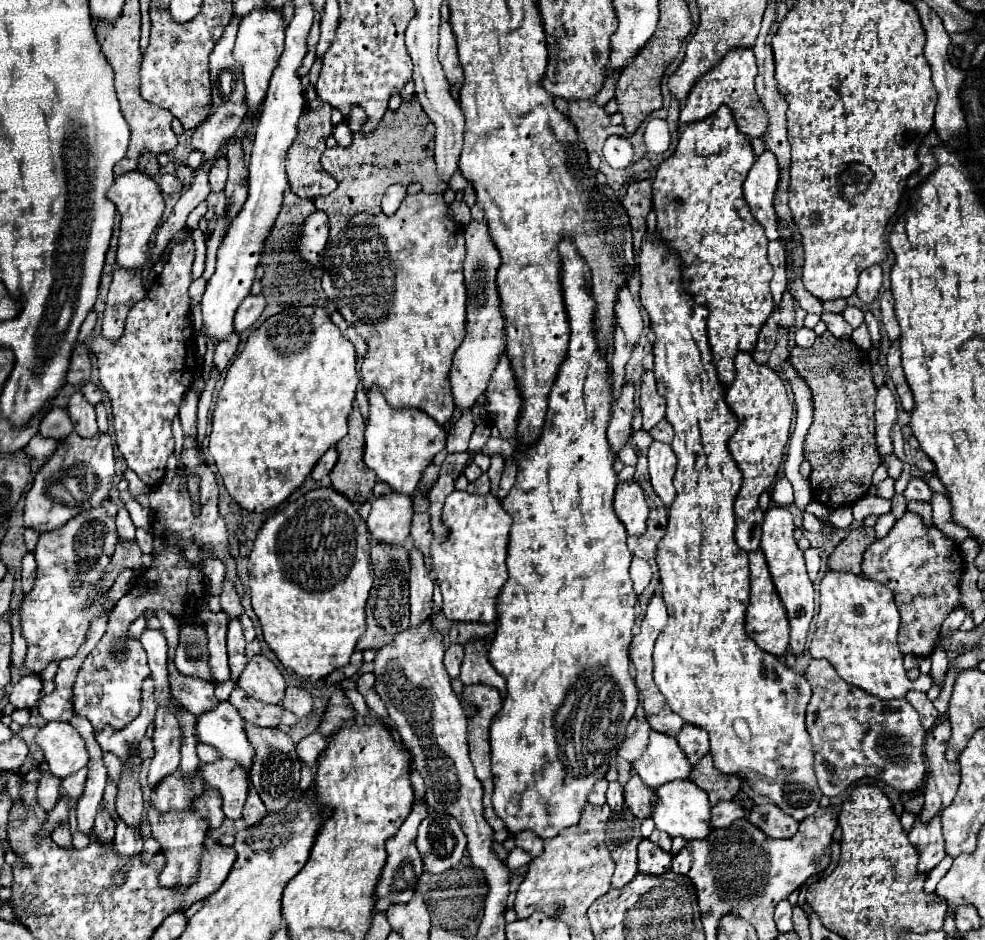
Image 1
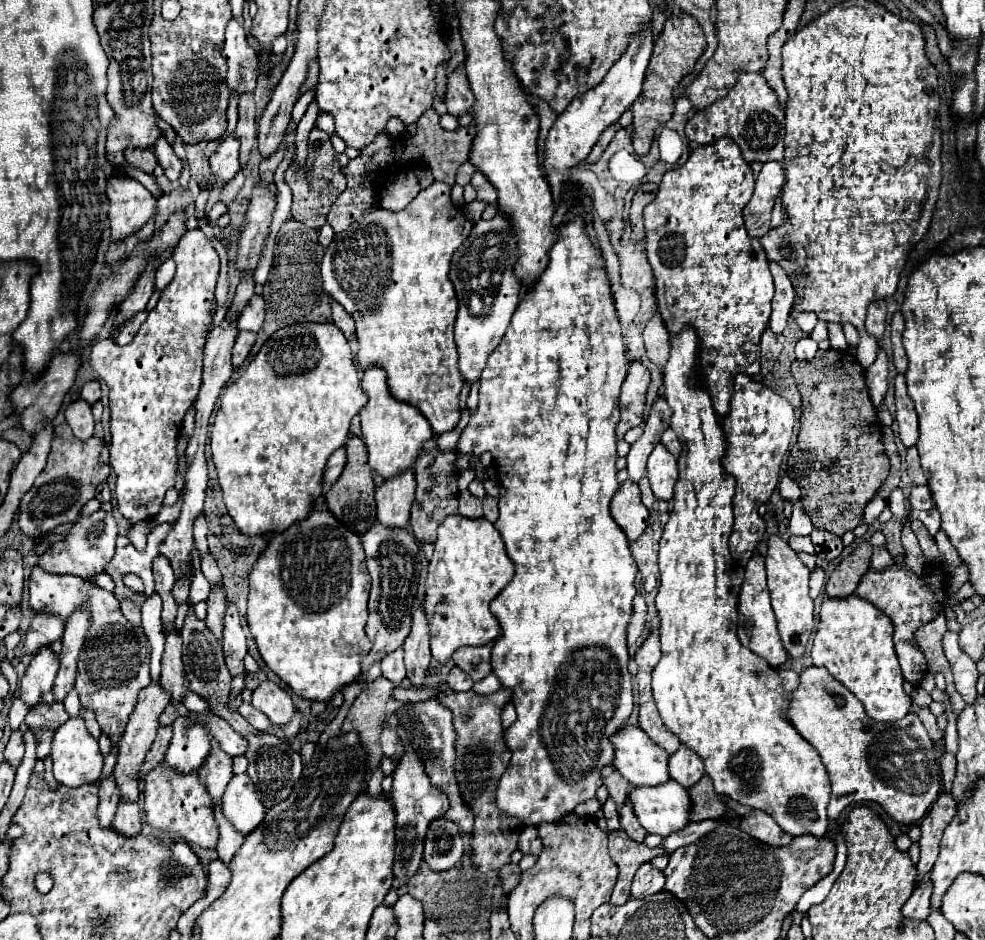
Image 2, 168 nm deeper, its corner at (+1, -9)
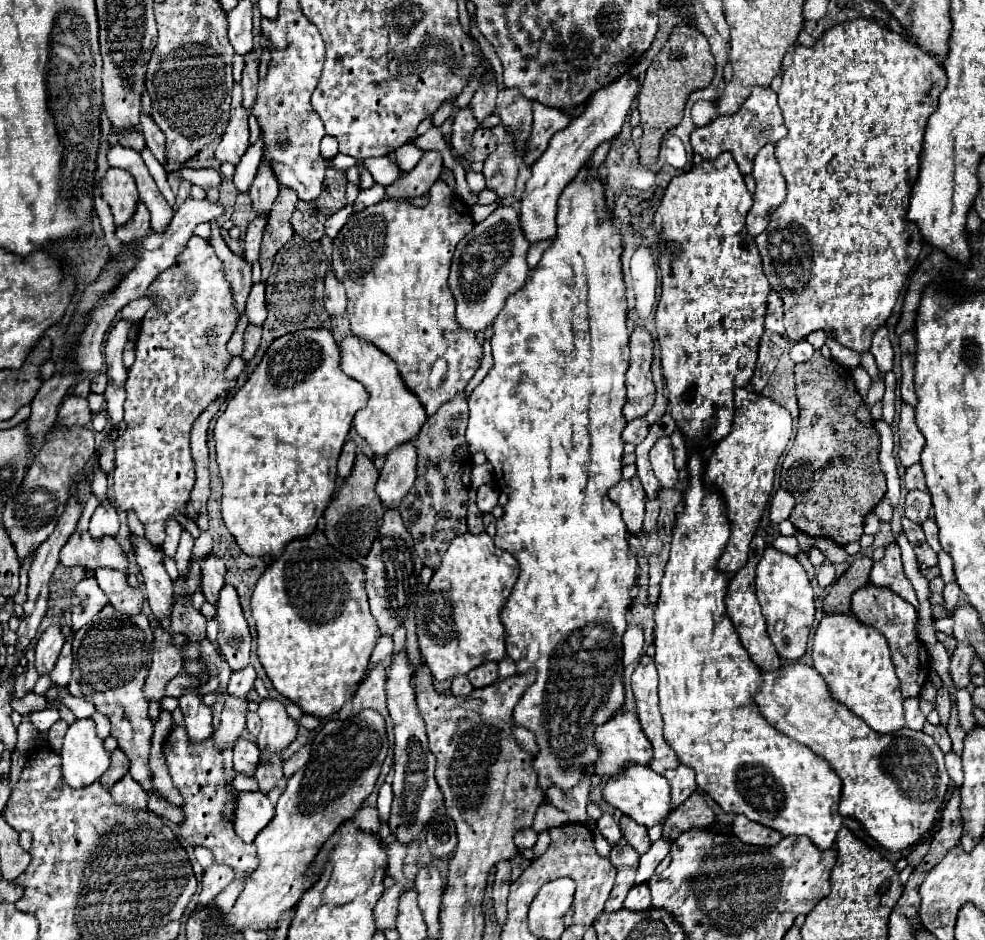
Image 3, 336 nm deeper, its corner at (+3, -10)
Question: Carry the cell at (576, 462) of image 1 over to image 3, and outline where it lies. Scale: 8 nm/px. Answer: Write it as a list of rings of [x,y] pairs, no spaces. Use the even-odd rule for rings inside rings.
[[[587,167],[581,169],[581,173],[565,187],[565,191],[559,197],[559,211],[557,211],[557,235],[553,245],[543,253],[541,261],[535,269],[531,269],[525,285],[521,291],[517,291],[513,297],[507,299],[505,307],[501,309],[497,321],[493,323],[493,367],[487,373],[487,377],[473,389],[469,397],[469,425],[465,431],[467,449],[469,455],[485,453],[487,461],[493,465],[495,471],[495,485],[501,487],[501,491],[507,493],[509,501],[503,507],[505,513],[501,519],[497,519],[497,533],[495,533],[495,545],[499,549],[515,549],[513,557],[519,563],[519,577],[517,583],[507,597],[503,609],[499,611],[499,619],[507,633],[507,657],[513,659],[517,673],[527,673],[529,669],[535,669],[537,679],[535,683],[525,691],[525,695],[519,699],[513,721],[519,727],[529,729],[537,737],[539,753],[533,757],[533,767],[539,775],[539,789],[543,791],[543,797],[547,799],[547,791],[551,787],[557,787],[561,791],[569,791],[575,785],[581,783],[587,769],[595,763],[599,757],[599,749],[593,739],[593,731],[597,725],[603,725],[607,719],[617,715],[617,711],[623,709],[625,703],[625,691],[623,691],[623,649],[621,639],[627,627],[627,609],[631,607],[631,589],[635,585],[635,567],[637,559],[629,551],[627,545],[627,527],[621,519],[619,507],[611,503],[607,497],[607,491],[621,481],[621,457],[623,457],[623,439],[621,431],[625,429],[623,419],[623,405],[627,401],[625,397],[625,371],[629,367],[629,331],[627,331],[627,301],[625,301],[625,283],[621,275],[621,233],[613,227],[611,219],[605,215],[605,185],[595,179],[591,185],[585,183]]]

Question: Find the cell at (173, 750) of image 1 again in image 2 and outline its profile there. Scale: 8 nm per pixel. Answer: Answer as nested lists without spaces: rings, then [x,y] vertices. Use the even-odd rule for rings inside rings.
[[[163,624],[163,634],[165,654],[161,660],[161,684],[163,688],[167,688],[167,692],[171,692],[173,702],[179,702],[179,698],[189,690],[181,662],[181,636],[175,624]]]

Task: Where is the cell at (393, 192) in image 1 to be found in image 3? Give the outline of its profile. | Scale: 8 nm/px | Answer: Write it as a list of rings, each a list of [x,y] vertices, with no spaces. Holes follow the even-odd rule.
[[[425,151],[413,171],[401,173],[395,183],[385,189],[385,199],[413,201],[421,197],[441,175],[441,155],[437,151]]]

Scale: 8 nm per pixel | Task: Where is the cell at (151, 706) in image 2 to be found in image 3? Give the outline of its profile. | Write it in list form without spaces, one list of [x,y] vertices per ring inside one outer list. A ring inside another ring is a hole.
[[[155,629],[155,653],[153,653],[153,665],[149,669],[143,695],[147,701],[157,701],[165,697],[167,683],[181,671],[181,649],[175,649],[171,645],[169,633],[163,629]]]

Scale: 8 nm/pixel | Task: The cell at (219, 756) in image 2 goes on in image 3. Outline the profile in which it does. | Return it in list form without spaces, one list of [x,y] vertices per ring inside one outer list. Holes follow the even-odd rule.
[[[227,697],[225,707],[221,711],[221,725],[213,731],[211,739],[219,749],[225,749],[229,743],[237,741],[245,731],[245,713],[247,713],[247,699]]]

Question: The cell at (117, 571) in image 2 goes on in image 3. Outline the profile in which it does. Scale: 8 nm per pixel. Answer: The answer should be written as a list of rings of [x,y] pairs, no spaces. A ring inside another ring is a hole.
[[[73,533],[61,549],[61,563],[67,567],[85,567],[95,571],[97,567],[111,567],[115,571],[127,573],[129,561],[121,545],[115,539],[105,537],[101,543],[93,541],[89,533]]]

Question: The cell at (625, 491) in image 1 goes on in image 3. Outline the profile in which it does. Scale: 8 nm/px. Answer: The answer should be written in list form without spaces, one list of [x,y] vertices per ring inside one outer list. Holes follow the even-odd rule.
[[[633,477],[629,481],[621,479],[615,487],[609,489],[609,499],[621,509],[629,533],[637,535],[643,527],[643,511],[645,511],[645,491],[641,487],[639,477]]]

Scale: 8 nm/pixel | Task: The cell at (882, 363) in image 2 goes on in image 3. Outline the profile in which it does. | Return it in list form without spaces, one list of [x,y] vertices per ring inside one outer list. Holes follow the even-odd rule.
[[[885,373],[885,397],[883,397],[883,421],[891,423],[895,417],[895,375]]]

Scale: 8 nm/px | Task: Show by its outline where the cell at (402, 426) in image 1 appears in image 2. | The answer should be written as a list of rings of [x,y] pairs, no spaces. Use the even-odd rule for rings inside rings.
[[[379,366],[367,368],[363,372],[361,386],[363,386],[365,394],[369,396],[369,402],[359,412],[363,442],[367,444],[367,450],[369,450],[369,466],[371,466],[371,470],[379,472],[383,478],[395,476],[415,462],[419,446],[427,438],[433,436],[433,430],[431,430],[427,418],[415,406],[391,396],[383,368],[379,368]]]

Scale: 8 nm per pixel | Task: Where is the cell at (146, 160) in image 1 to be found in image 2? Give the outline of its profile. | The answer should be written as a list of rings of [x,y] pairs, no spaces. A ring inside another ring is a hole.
[[[127,146],[125,148],[125,160],[131,166],[135,166],[135,168],[147,172],[147,174],[153,174],[153,168],[157,166],[155,154],[149,152],[149,150],[145,150],[145,148],[139,148],[139,146]]]

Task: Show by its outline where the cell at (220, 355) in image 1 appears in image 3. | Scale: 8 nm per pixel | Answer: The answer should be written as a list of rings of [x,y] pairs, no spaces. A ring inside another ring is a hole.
[[[247,325],[247,329],[245,329],[245,333],[243,333],[243,353],[241,353],[241,357],[245,359],[245,361],[249,361],[249,359],[253,359],[253,355],[255,355],[255,351],[257,351],[257,347],[259,347],[259,341],[261,341],[261,327],[257,327],[257,325]]]

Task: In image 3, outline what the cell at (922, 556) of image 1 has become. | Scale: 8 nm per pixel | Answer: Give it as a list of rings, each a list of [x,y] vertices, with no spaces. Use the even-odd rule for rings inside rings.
[[[867,583],[865,587],[857,589],[853,593],[851,599],[851,609],[853,615],[857,615],[859,621],[873,625],[879,633],[885,635],[889,649],[891,649],[891,657],[893,657],[893,665],[901,683],[901,693],[903,697],[919,697],[921,687],[925,685],[927,677],[929,677],[929,653],[923,647],[923,643],[919,641],[917,633],[915,633],[915,625],[917,625],[917,609],[907,603],[905,599],[901,599],[897,593],[893,593],[887,587],[877,587],[873,583]]]

